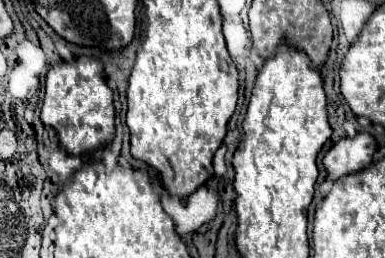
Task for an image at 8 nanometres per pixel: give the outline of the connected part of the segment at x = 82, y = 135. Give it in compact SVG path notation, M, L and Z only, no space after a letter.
M76 56L70 62L56 62L46 74L46 94L42 122L50 124L68 154L88 154L94 148L108 146L114 138L112 90L104 78L104 66L94 56Z

